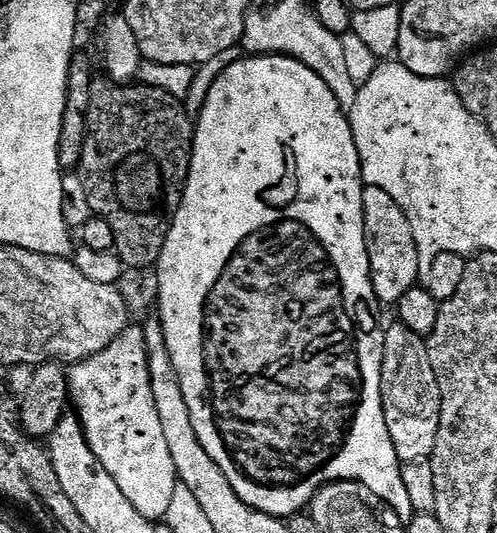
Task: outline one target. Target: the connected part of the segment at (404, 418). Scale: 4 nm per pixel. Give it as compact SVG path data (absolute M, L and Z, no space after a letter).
M392 323L392 328L388 327L383 333L383 365L381 366L381 398L383 399L383 409L385 410L385 426L389 426L389 438L393 438L393 446L397 450L400 461L403 464L417 464L426 461L433 454L433 446L437 442L437 430L439 429L439 419L441 418L441 402L443 401L443 391L437 382L437 374L433 370L433 362L429 362L429 350L424 337L418 336L413 330L409 330L404 324Z

